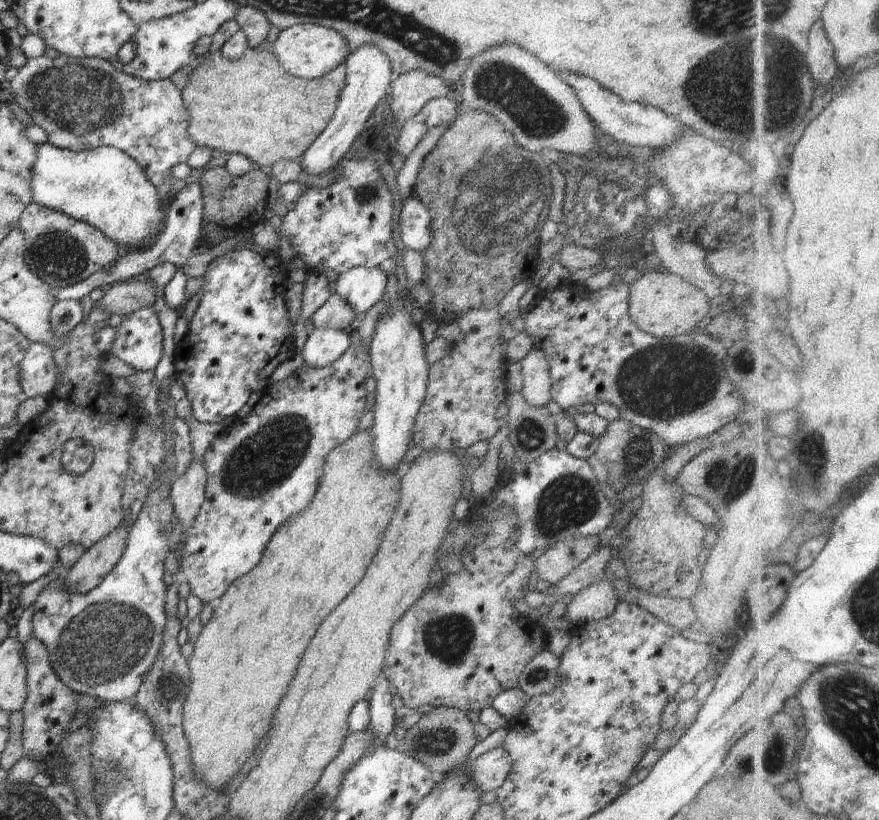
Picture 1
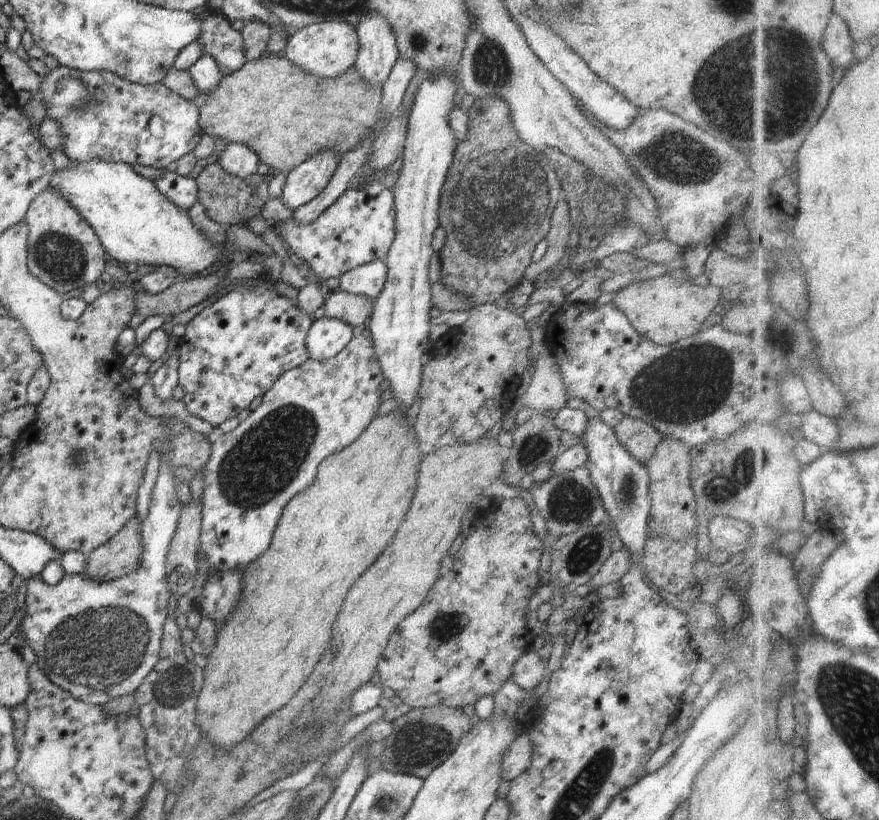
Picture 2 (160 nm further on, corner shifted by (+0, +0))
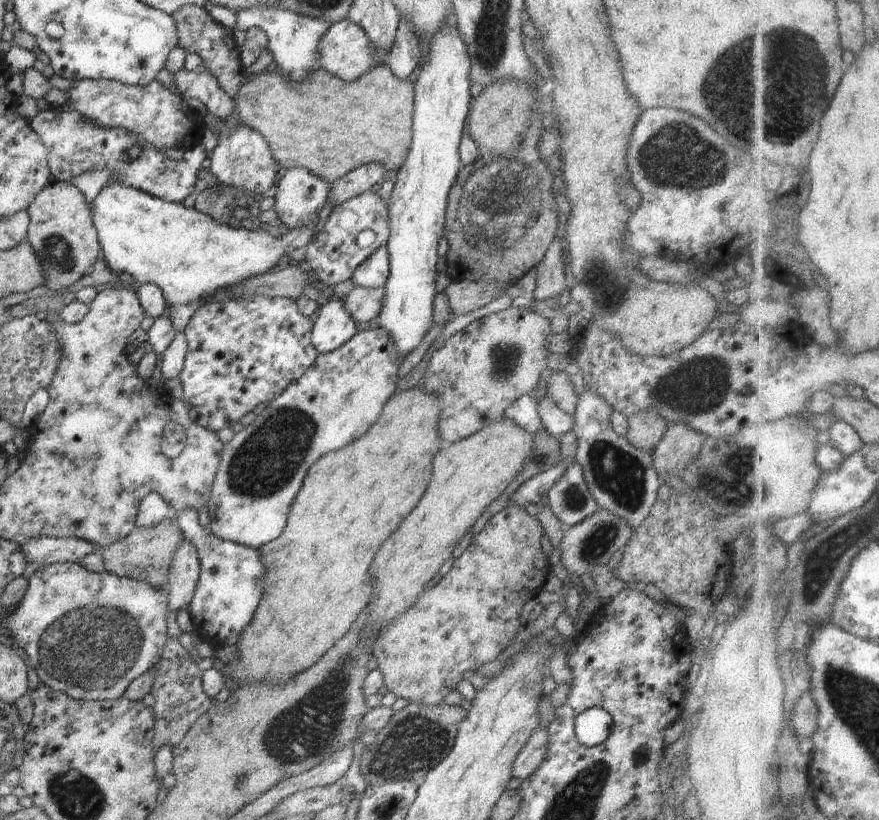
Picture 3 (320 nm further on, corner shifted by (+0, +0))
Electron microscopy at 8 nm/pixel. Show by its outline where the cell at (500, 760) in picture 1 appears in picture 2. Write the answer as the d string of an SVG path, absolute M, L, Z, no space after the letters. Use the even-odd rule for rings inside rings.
M526 733L518 735L509 746L501 764L501 780L513 781L530 768L533 744Z

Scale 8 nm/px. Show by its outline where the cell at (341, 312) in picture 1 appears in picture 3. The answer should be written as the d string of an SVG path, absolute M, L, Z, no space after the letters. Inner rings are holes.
M356 286L342 297L344 308L356 324L372 322L379 317L385 297L384 289L384 287L371 289Z

